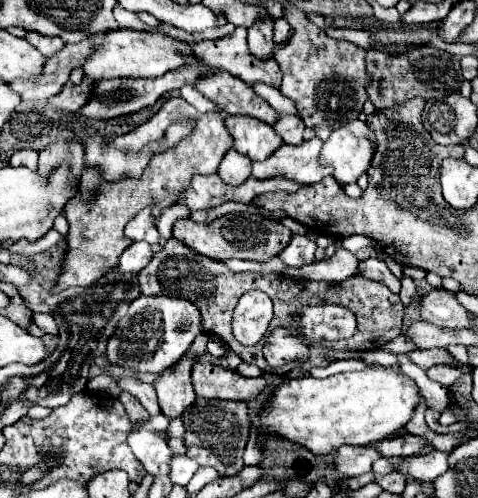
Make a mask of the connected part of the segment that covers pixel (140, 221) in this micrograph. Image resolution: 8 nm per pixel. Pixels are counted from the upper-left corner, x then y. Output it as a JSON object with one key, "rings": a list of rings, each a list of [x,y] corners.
{"rings":[[[151,206],[143,208],[137,216],[133,216],[133,220],[129,220],[129,224],[125,226],[125,238],[129,238],[131,242],[145,240],[149,244],[157,244],[159,232],[157,232],[157,228],[153,224]]]}

